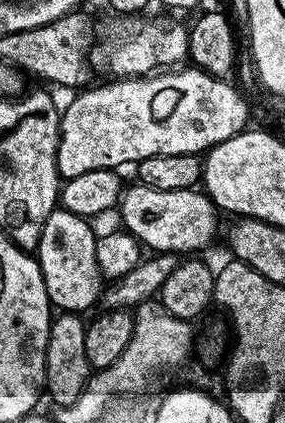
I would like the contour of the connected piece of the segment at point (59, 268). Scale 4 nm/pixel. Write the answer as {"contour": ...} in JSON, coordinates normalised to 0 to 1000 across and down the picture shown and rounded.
{"contour":[[[218,489],[186,494],[147,537],[147,565],[133,615],[147,660],[161,669],[168,707],[200,733],[232,740],[291,742],[291,730],[333,723],[358,690],[358,657],[344,617],[330,612],[340,544],[323,544],[305,520]]]}

